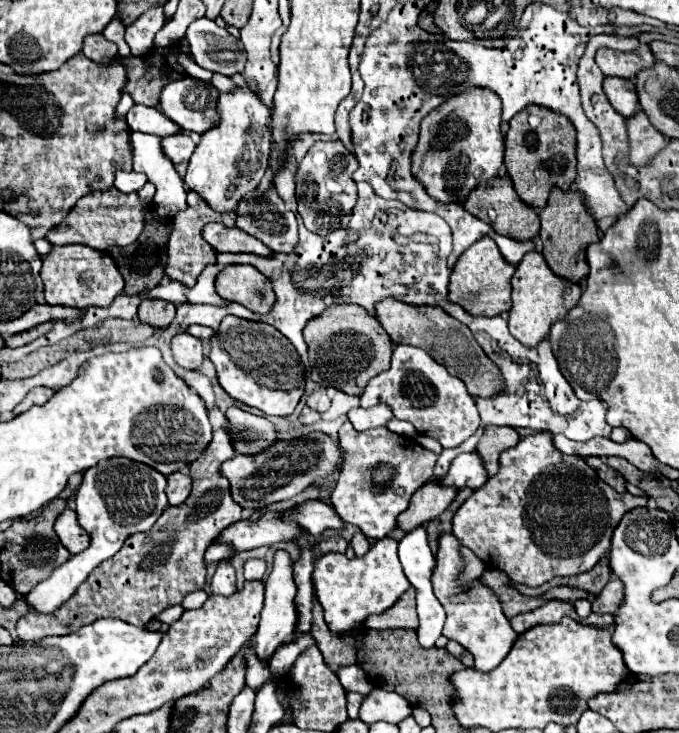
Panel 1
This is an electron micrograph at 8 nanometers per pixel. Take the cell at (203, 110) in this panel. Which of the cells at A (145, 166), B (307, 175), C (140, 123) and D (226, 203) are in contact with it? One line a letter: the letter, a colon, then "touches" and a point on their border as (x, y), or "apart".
A: apart
B: apart
C: touches (169, 118)
D: touches (218, 116)

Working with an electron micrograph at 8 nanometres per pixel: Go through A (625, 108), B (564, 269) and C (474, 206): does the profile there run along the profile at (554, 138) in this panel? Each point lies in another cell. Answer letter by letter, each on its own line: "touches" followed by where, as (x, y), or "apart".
A: apart
B: touches (550, 193)
C: touches (519, 196)

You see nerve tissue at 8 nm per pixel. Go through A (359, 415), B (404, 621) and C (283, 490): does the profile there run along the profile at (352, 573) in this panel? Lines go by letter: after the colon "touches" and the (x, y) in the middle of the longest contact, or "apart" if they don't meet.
A: apart
B: touches (385, 610)
C: apart

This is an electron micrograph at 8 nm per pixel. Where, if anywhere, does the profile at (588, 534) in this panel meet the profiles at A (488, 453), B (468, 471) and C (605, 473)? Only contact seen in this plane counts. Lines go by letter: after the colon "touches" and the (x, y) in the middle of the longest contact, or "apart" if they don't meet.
A: touches (499, 456)
B: touches (482, 485)
C: touches (602, 479)

